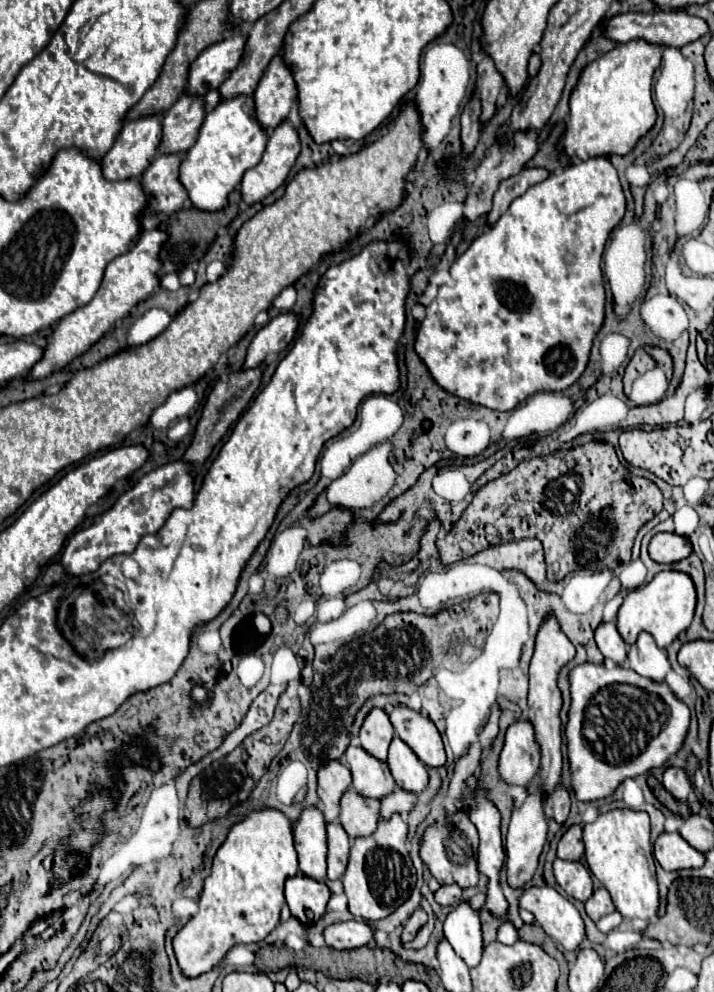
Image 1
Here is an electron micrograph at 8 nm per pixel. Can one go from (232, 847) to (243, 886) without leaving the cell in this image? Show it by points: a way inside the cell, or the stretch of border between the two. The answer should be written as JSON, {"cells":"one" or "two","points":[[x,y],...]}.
{"cells":"one","points":[[228,871]]}

